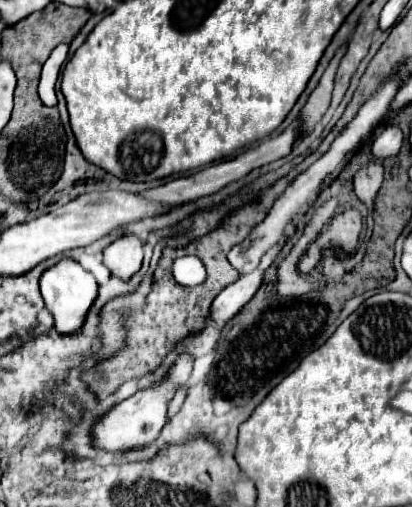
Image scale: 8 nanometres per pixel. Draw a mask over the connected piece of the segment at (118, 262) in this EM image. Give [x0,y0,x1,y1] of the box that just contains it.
[104,233,142,279]

